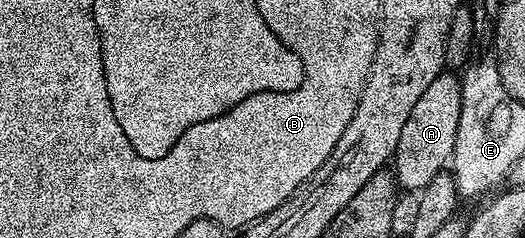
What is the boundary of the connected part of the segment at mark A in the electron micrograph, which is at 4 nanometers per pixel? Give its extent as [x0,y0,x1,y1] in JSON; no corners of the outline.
[394,71,462,191]

